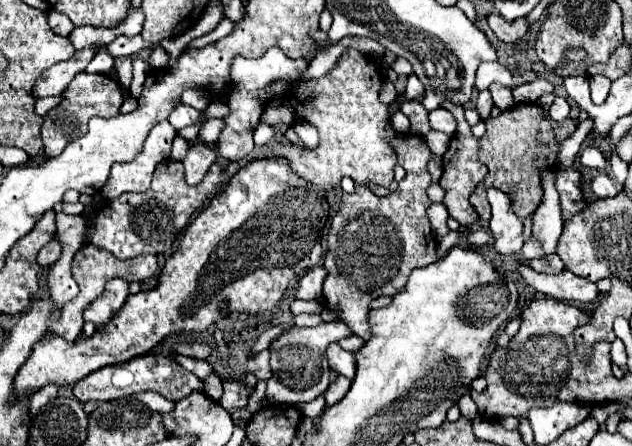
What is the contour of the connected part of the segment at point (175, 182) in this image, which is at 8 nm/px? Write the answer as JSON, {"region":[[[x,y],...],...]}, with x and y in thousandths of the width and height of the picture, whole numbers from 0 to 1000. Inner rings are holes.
{"region":[[[256,361],[247,374],[241,415],[231,433],[196,433],[180,455],[168,455],[158,473],[152,473],[152,522],[142,545],[171,558],[187,581],[209,581],[218,572],[263,572],[275,554],[275,540],[288,527],[304,482],[320,469],[332,437],[345,424],[351,383],[351,370],[339,365],[326,397],[304,419],[291,401],[291,374],[285,361]]]}

